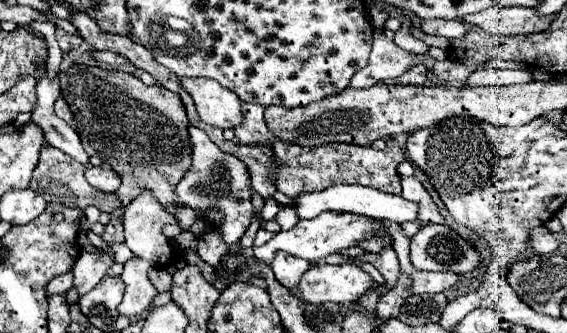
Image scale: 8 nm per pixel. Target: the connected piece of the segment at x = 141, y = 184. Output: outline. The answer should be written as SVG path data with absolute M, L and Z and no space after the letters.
M73 64L69 70L59 72L61 96L69 104L75 116L75 128L81 136L85 152L99 156L115 172L121 174L121 188L117 196L123 206L111 214L111 222L101 234L109 244L123 242L121 212L139 194L141 188L149 188L161 204L175 212L179 226L187 230L197 214L189 208L175 208L175 184L191 164L189 156L189 120L177 94L163 86L145 86L133 74L109 68L87 68Z

